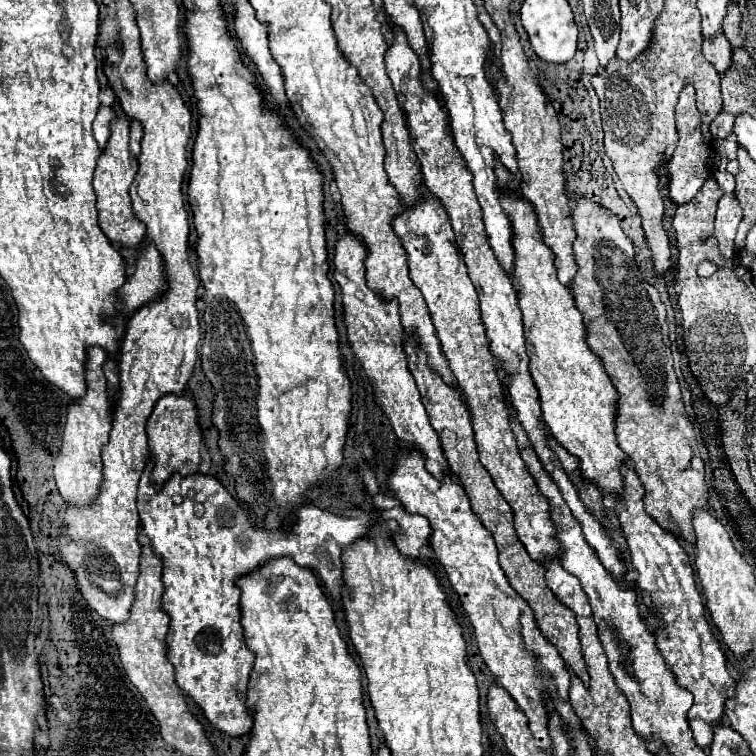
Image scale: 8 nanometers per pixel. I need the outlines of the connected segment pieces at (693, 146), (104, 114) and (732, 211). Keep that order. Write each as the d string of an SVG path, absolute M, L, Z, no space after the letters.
M691 85L685 87L679 95L679 103L677 103L677 109L675 109L675 119L677 119L679 143L677 143L677 149L673 153L673 159L669 161L669 169L671 169L669 197L675 203L687 203L697 195L697 191L701 189L705 179L709 175L713 175L713 157L715 157L715 151L711 149L711 145L705 143L703 137L701 137L701 115L695 107L695 89Z
M101 107L93 121L93 133L95 133L95 139L101 149L105 149L105 145L109 141L109 127L111 127L113 117L115 117L115 113L111 107Z
M733 194L723 195L718 202L713 235L725 257L731 257L735 253L733 239L735 239L741 219L743 219L743 211L737 197Z

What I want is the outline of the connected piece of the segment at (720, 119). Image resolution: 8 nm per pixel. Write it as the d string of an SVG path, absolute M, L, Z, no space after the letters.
M721 111L721 113L715 117L715 121L711 123L711 133L713 133L713 137L715 137L715 139L725 139L725 137L729 137L731 131L733 131L733 121L735 121L733 115Z

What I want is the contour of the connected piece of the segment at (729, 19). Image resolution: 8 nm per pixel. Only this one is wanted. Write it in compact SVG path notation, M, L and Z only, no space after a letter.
M729 3L725 21L723 21L723 33L725 37L731 41L733 47L741 47L743 39L739 35L739 27L741 27L741 13L739 13L739 5L737 3Z

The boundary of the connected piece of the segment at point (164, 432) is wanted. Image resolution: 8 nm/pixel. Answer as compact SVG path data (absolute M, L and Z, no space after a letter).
M165 395L157 401L149 421L147 421L147 437L149 437L149 455L155 461L151 469L151 483L155 489L161 489L161 485L173 475L193 475L199 471L201 463L201 429L197 425L195 415L195 403L191 397L177 397L177 395Z

